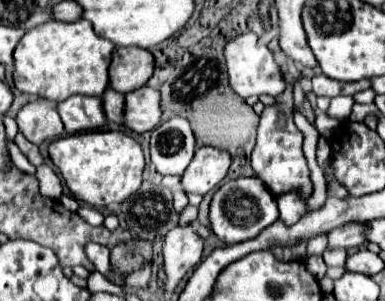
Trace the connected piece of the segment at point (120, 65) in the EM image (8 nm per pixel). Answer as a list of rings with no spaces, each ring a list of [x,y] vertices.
[[[118,47],[110,63],[110,87],[118,93],[128,93],[146,85],[154,71],[154,57],[146,49]]]

